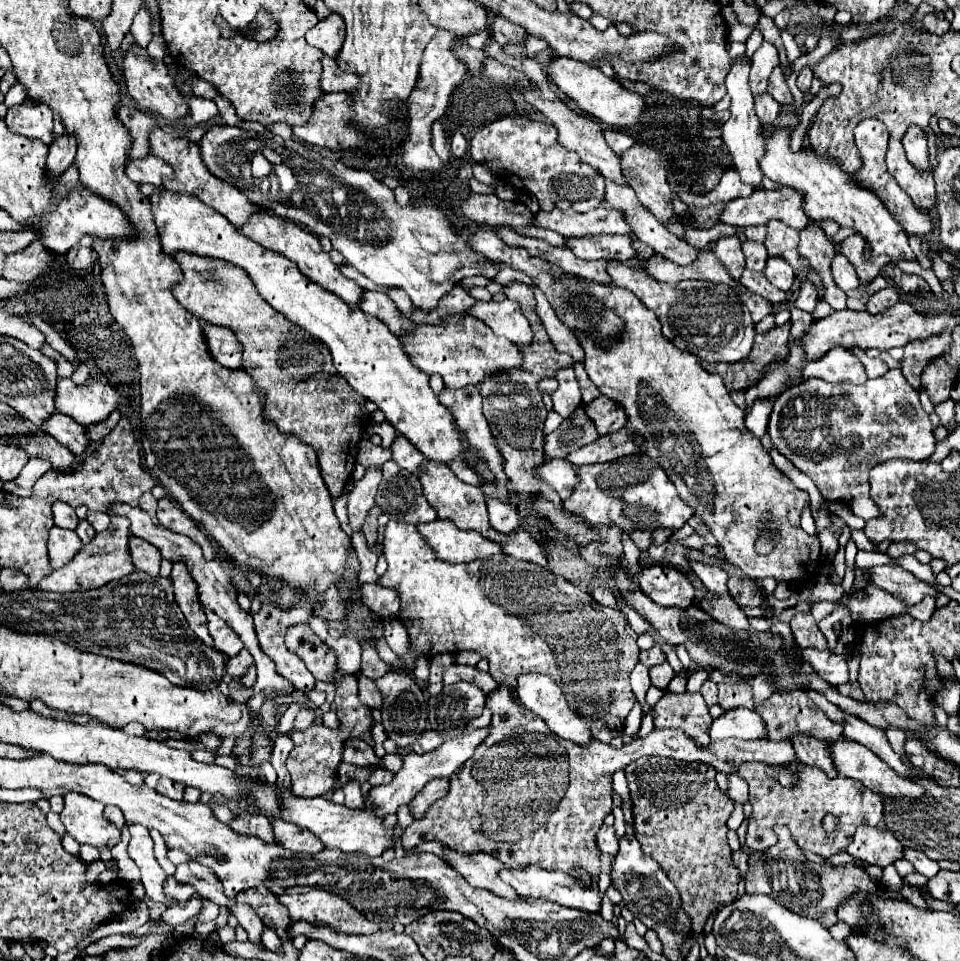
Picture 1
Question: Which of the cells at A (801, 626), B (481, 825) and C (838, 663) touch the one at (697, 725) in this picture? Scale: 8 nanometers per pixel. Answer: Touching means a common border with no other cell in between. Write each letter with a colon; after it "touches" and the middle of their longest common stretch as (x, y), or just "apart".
A: apart
B: touches (685, 734)
C: apart

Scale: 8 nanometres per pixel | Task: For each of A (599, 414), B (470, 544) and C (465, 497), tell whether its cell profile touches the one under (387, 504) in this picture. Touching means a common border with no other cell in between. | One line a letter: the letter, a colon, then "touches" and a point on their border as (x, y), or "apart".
A: apart
B: touches (426, 522)
C: touches (426, 498)

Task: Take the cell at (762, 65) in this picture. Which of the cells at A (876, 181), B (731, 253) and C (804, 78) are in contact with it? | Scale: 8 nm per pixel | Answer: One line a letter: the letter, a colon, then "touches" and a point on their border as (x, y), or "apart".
A: apart
B: apart
C: apart

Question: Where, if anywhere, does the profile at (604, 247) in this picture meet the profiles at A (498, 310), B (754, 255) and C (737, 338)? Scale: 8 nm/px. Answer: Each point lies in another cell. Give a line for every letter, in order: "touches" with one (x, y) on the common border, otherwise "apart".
A: apart
B: apart
C: touches (618, 261)

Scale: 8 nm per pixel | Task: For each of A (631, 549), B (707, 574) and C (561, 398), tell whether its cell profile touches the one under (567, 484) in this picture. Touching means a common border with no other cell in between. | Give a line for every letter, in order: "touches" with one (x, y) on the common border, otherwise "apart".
A: apart
B: apart
C: apart

